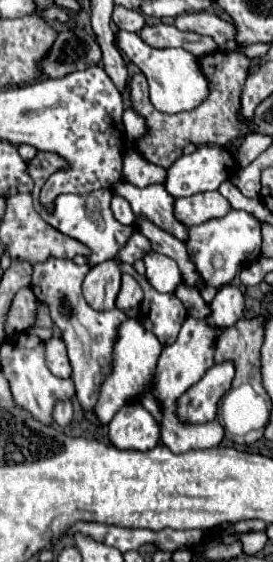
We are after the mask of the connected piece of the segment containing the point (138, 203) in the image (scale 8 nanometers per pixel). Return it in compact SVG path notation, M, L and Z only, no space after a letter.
M121 181L113 185L113 193L125 197L137 217L145 217L163 231L169 231L181 241L187 241L189 229L175 219L173 215L175 199L165 191L163 185L149 185L139 189L127 181Z

